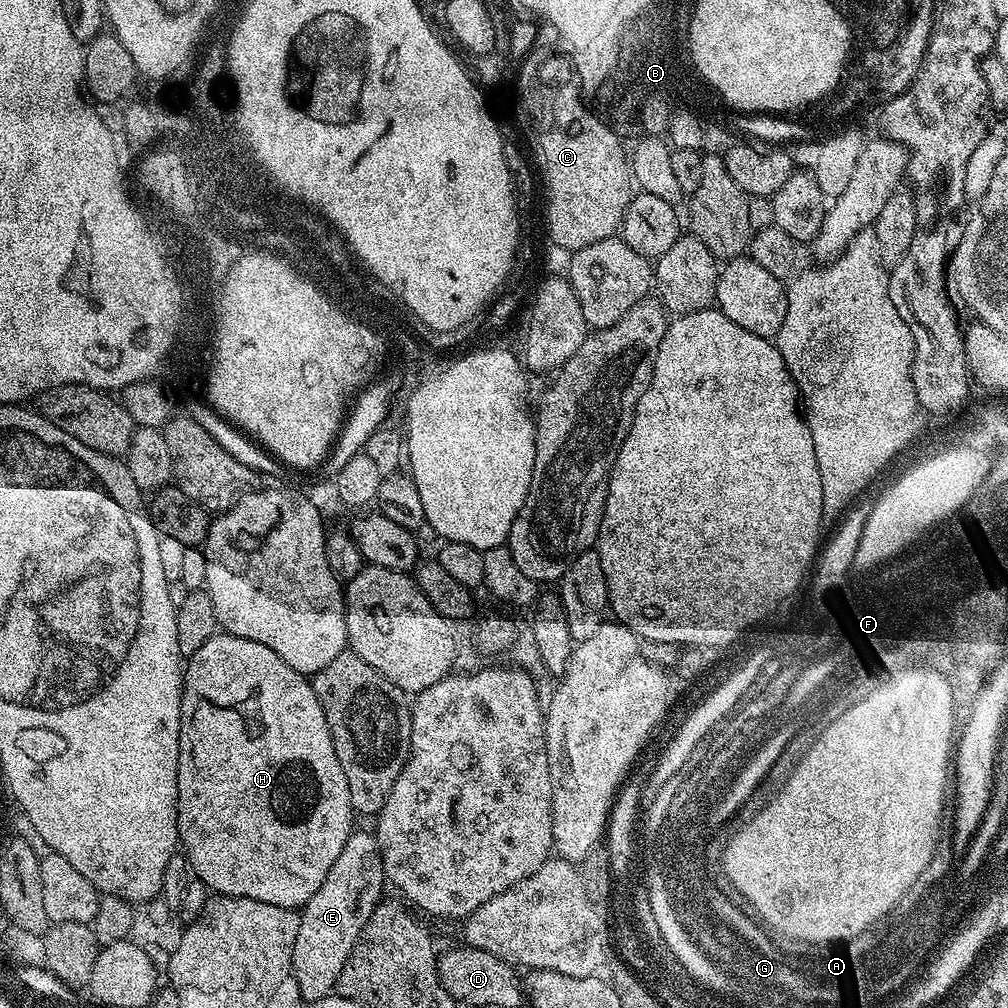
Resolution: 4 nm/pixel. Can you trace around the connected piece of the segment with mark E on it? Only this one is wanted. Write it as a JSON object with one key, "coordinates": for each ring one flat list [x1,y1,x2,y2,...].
{"coordinates":[[353,831,321,886,300,910,291,962,303,1003,320,1001,335,991,342,966,360,939,370,914,381,903,385,886,384,863,375,835,371,831]]}

